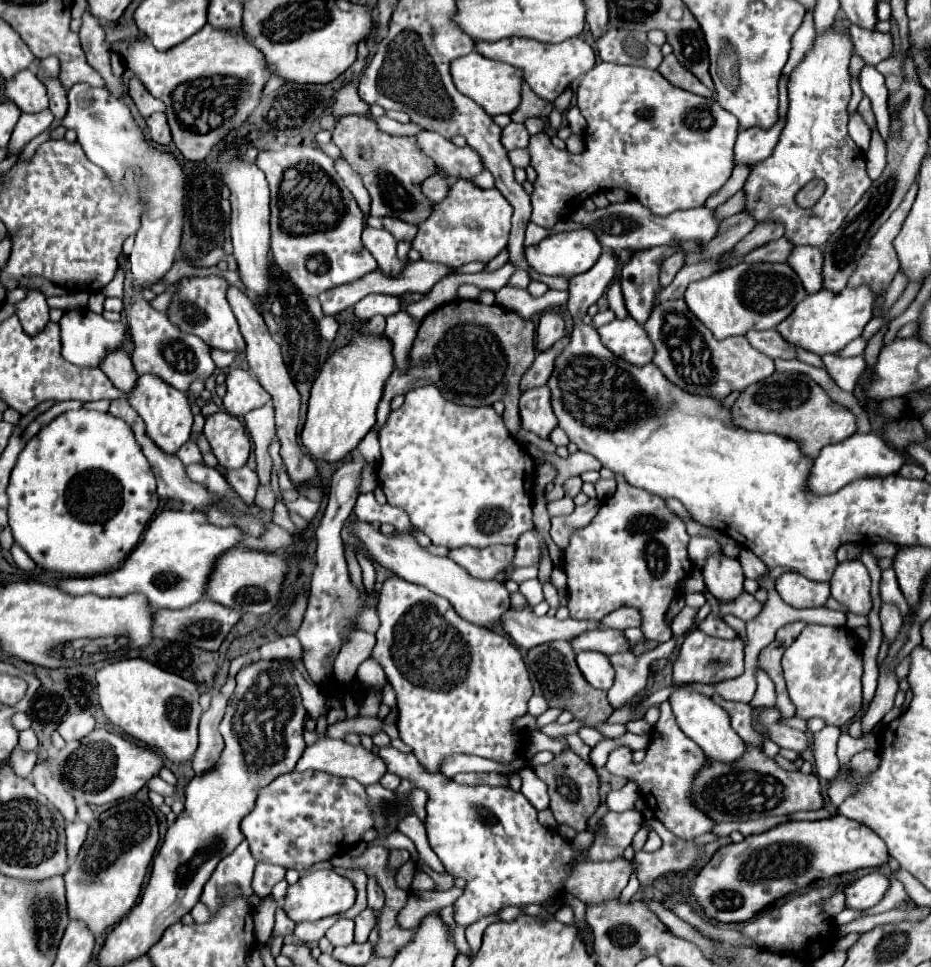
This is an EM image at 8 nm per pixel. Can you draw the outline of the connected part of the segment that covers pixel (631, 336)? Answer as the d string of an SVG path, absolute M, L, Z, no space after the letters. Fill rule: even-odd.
M631 316L627 320L613 320L611 324L601 326L597 332L603 344L629 364L643 366L649 364L655 356L651 338L637 320L631 320Z

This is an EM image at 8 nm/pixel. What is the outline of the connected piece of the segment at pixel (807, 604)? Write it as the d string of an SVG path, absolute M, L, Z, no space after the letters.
M785 572L777 578L777 592L795 608L817 608L831 596L827 582L811 582L795 572Z

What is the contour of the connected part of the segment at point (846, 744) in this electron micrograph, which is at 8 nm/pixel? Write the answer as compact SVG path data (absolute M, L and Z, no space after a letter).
M846 722L841 727L841 735L837 743L837 757L840 765L846 765L857 753L864 750L878 750L878 739L876 736L869 736L869 739L855 739L844 728L849 724Z

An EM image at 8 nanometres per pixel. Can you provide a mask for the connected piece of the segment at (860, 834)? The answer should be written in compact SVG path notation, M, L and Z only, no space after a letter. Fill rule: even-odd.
M837 814L815 822L783 822L763 834L753 834L739 844L721 848L693 878L691 894L709 918L717 922L747 922L779 898L799 892L815 880L879 868L887 860L885 842L871 828L845 816Z

